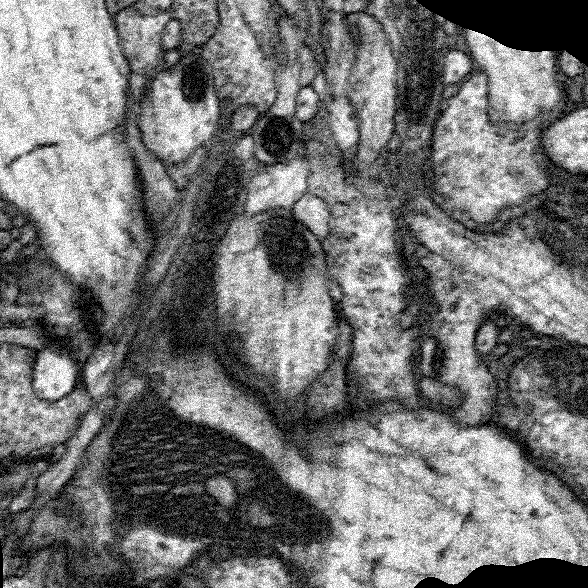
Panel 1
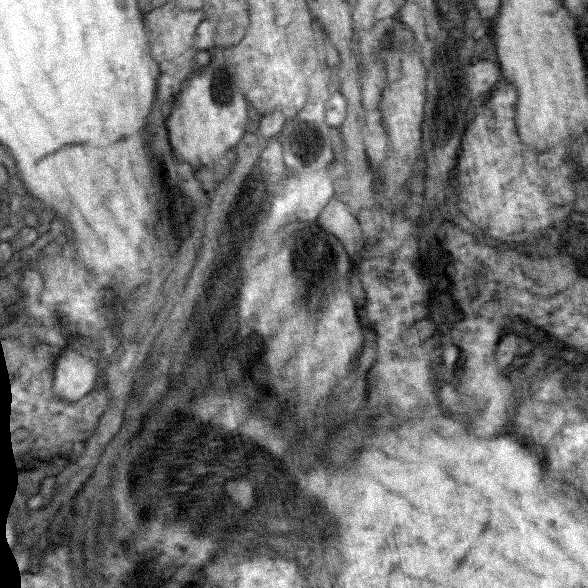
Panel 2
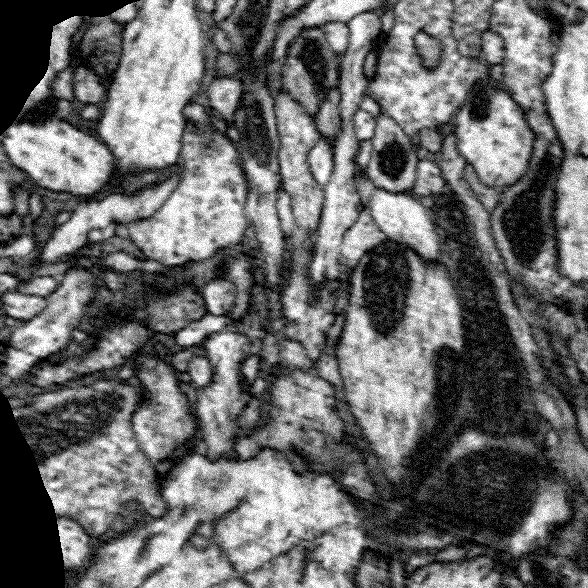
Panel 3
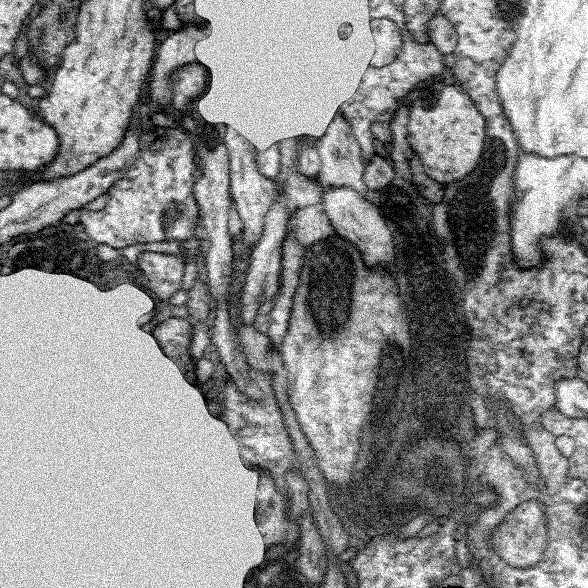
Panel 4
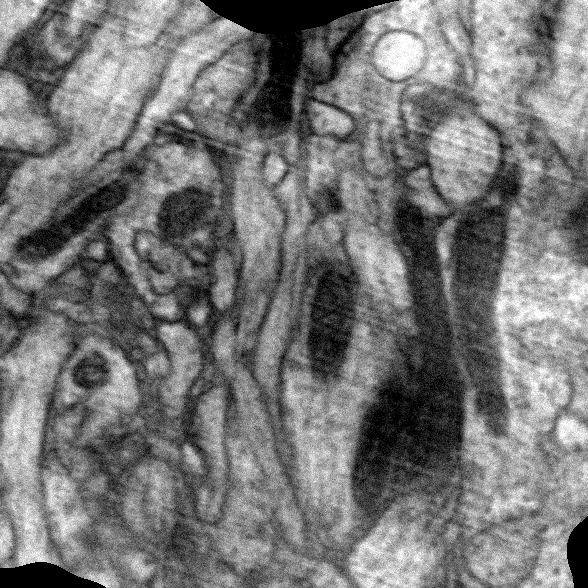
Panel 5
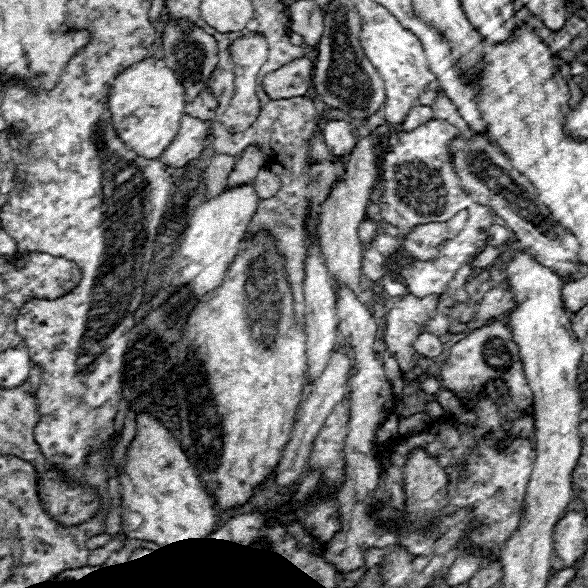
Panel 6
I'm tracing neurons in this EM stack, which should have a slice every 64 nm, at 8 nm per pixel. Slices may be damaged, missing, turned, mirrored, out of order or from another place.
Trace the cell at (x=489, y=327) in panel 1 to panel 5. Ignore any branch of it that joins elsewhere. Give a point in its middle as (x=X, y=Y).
(x=158, y=365)

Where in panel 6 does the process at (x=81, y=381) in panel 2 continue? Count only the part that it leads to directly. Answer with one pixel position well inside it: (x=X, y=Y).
(x=10, y=369)

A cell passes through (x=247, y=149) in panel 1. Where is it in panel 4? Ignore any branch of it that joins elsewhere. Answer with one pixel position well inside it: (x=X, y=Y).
(x=379, y=172)

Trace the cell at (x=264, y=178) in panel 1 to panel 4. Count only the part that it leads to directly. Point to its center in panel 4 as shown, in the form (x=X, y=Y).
(x=353, y=218)

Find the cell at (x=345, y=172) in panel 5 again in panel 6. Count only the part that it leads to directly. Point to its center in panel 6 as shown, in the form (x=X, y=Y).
(x=245, y=170)

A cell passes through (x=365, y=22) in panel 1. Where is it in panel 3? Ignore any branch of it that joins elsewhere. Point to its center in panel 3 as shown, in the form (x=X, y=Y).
(x=298, y=133)

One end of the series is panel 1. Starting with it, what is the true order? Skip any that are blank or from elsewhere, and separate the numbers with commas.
1, 2, 3, 4, 5, 6

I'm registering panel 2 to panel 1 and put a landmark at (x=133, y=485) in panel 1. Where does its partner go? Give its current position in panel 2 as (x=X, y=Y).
(x=152, y=485)

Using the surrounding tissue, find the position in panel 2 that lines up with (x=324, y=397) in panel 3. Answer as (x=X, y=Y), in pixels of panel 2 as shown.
(x=376, y=383)

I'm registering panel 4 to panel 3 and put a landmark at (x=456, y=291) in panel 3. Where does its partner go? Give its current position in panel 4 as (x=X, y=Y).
(x=403, y=280)

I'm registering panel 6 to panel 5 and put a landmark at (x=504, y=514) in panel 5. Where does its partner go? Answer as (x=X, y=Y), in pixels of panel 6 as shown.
(x=68, y=451)

